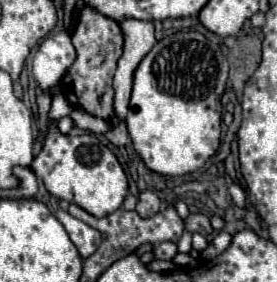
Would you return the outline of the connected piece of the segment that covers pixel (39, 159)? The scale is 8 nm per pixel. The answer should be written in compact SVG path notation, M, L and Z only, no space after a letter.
M59 92L51 100L49 110L49 130L41 152L33 158L31 170L43 180L47 192L59 200L73 202L87 210L89 214L103 218L117 208L121 208L127 196L127 176L117 160L117 156L95 136L95 134L61 134L57 127L59 119L68 116L73 107L68 102L65 94Z

